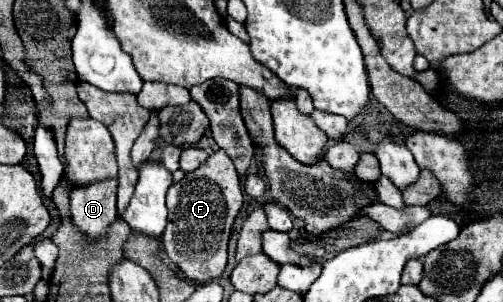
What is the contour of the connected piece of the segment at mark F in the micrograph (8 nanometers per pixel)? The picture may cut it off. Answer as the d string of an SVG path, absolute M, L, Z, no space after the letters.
M217 150L207 158L207 164L195 172L187 172L181 182L175 182L167 192L169 218L163 232L165 252L181 272L201 284L221 276L227 266L227 244L233 222L243 206L239 176L231 158Z

